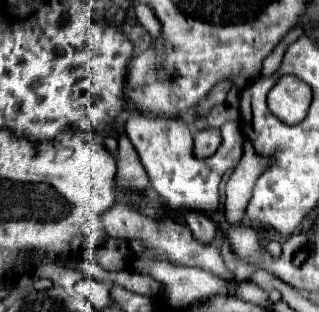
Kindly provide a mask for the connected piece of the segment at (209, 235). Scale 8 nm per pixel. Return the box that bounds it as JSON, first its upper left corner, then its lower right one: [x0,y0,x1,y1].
[185,212,217,244]

